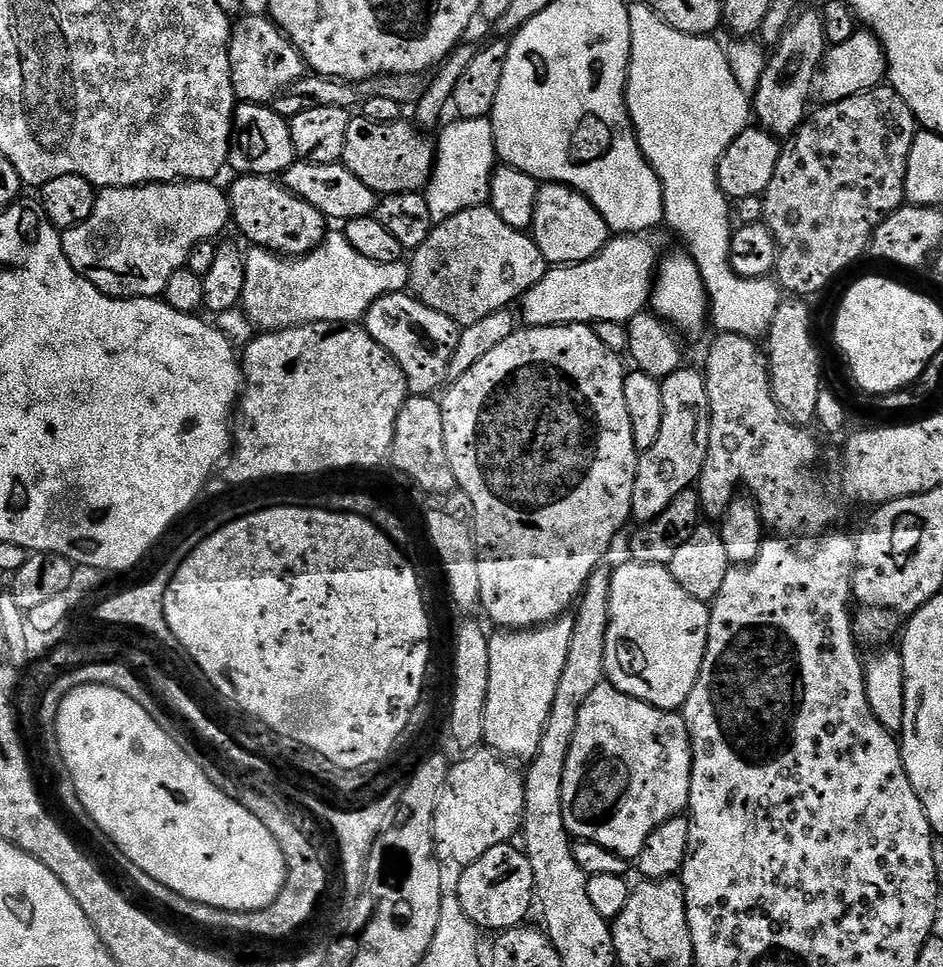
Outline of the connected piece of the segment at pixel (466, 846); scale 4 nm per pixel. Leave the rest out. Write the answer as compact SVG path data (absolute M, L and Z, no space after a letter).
M472 750L467 753L465 760L451 765L448 777L434 810L434 826L432 837L436 847L436 857L445 865L473 864L486 850L494 850L494 846L509 843L520 831L522 810L524 809L524 777L518 771L507 768L505 761L498 758L497 753L491 750Z

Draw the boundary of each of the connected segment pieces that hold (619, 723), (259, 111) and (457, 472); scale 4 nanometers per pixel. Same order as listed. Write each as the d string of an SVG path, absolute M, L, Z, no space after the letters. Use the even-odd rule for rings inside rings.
M607 682L600 684L590 698L586 698L586 703L582 705L582 710L578 714L578 726L574 730L574 742L570 742L570 758L566 758L566 774L562 774L562 814L566 822L566 830L569 836L577 841L589 840L598 846L606 846L614 854L618 854L623 860L635 861L638 854L646 846L646 838L662 826L670 818L681 815L688 807L690 798L690 774L692 773L692 743L690 734L686 730L686 722L679 711L666 708L655 708L638 698L634 698L625 692L619 692L613 684Z
M237 103L236 112L232 115L232 145L228 151L229 169L241 176L279 177L286 169L295 164L298 157L292 141L292 126L285 117L279 116L273 108L266 104Z
M560 324L556 328L529 328L521 327L510 338L506 338L506 342L502 342L499 346L494 346L494 350L490 350L490 354L486 354L486 358L482 358L482 362L477 362L474 366L470 366L470 370L466 370L466 374L462 374L462 378L451 381L447 385L446 391L442 396L440 409L442 410L442 430L446 430L446 454L450 458L450 466L454 470L454 478L456 479L457 489L465 492L470 498L470 502L474 506L474 531L476 533L476 557L478 558L478 586L480 587L479 607L484 608L484 612L490 619L496 623L495 627L500 630L523 630L525 628L538 628L552 621L560 619L579 601L580 596L584 593L586 582L590 578L590 574L600 564L605 563L608 551L612 548L612 543L616 540L616 535L624 528L624 523L632 520L632 499L634 498L634 478L636 477L636 461L638 453L634 446L634 430L630 430L630 414L626 410L626 390L624 389L624 377L626 375L626 367L617 353L612 352L598 338L595 327L587 324Z

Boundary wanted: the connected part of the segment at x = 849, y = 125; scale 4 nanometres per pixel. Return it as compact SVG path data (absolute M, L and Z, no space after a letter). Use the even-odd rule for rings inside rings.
M891 86L872 88L869 92L854 94L854 98L846 98L842 102L824 104L820 109L813 111L805 119L804 123L796 129L791 137L792 145L785 147L778 158L778 166L774 166L774 178L770 178L770 186L764 191L762 203L764 203L763 223L768 225L774 234L778 246L778 258L776 259L775 279L785 293L796 298L809 298L815 292L820 292L839 272L844 272L863 252L869 251L874 230L890 214L894 214L905 203L904 187L906 186L907 159L910 157L911 147L918 131L916 115L906 106L906 102L895 92Z

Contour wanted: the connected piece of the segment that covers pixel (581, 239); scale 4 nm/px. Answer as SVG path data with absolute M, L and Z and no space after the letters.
M541 183L530 235L549 265L563 266L585 264L597 256L608 245L610 229L602 214L581 192L566 184Z

